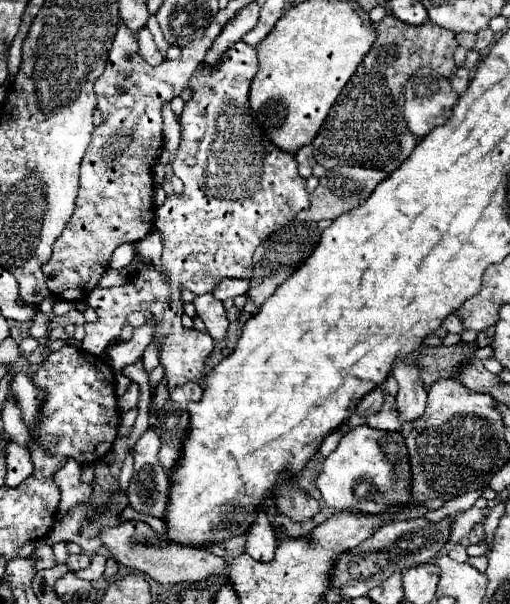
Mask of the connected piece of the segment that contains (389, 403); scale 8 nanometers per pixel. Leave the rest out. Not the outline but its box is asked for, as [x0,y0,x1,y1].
[368,394,400,432]

